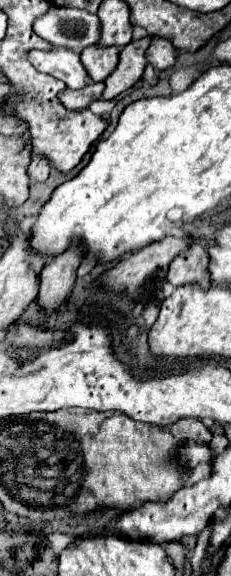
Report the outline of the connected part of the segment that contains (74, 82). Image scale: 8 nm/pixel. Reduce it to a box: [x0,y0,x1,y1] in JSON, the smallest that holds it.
[27,48,89,90]

